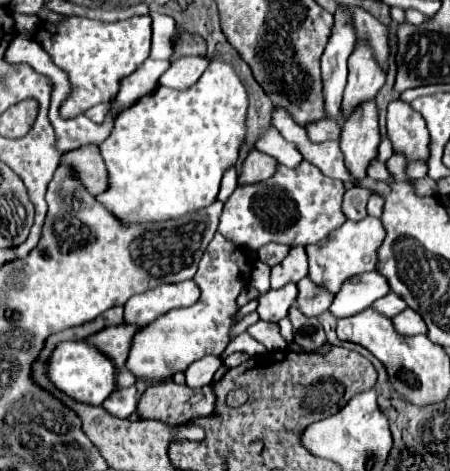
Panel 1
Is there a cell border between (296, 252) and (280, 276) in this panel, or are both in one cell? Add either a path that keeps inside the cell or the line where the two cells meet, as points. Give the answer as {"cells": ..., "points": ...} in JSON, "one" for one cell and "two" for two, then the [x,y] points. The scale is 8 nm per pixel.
{"cells":"one","points":[[289,267]]}

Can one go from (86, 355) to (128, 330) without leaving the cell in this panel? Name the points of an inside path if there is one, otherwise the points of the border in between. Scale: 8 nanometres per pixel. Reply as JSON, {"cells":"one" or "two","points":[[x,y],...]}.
{"cells":"two","points":[[85,340],[91,347],[95,347],[105,357],[108,357],[117,369]]}

